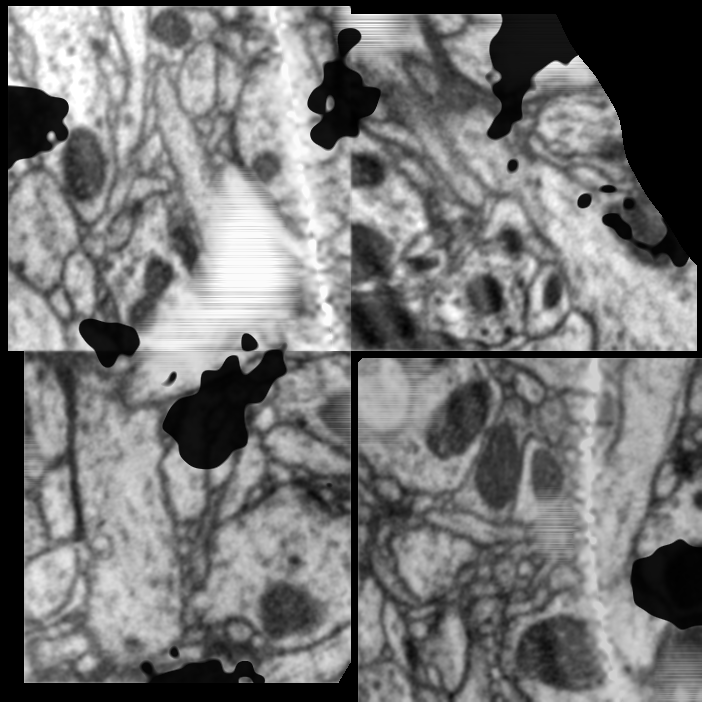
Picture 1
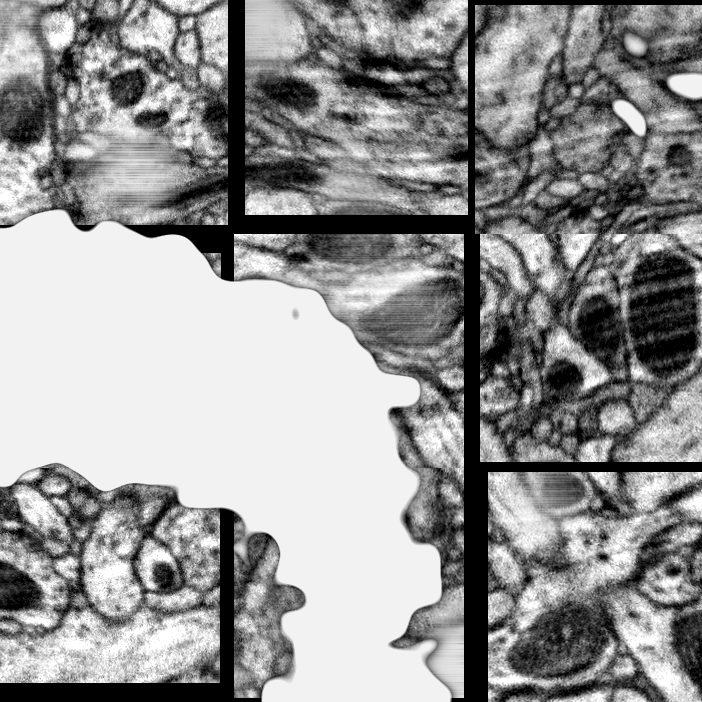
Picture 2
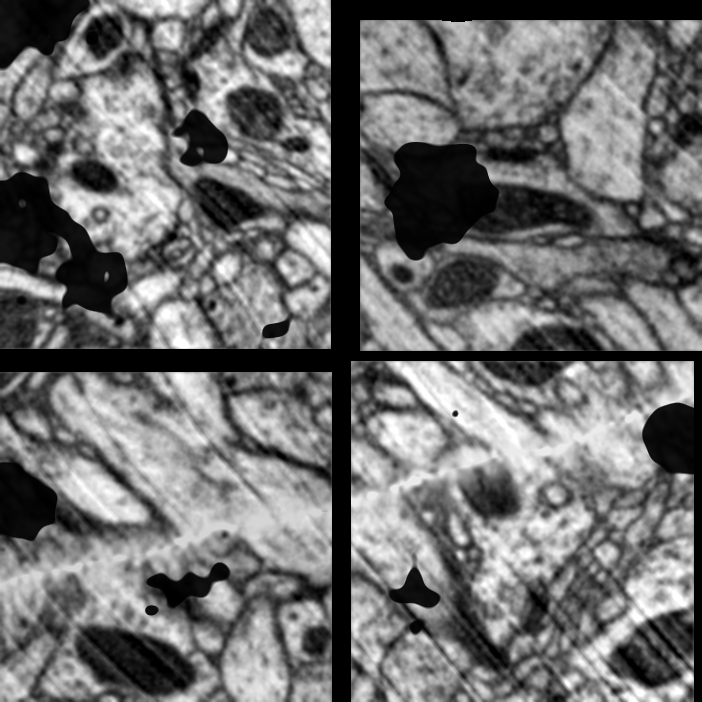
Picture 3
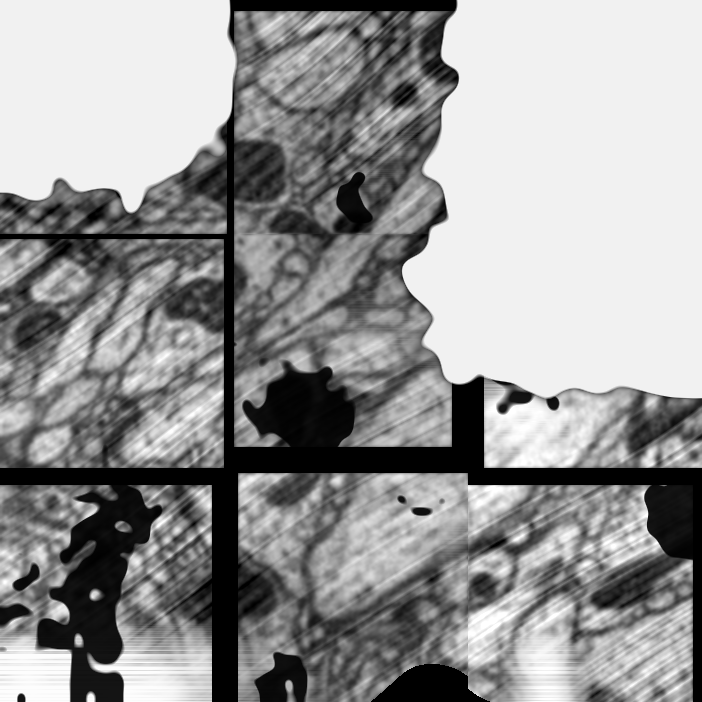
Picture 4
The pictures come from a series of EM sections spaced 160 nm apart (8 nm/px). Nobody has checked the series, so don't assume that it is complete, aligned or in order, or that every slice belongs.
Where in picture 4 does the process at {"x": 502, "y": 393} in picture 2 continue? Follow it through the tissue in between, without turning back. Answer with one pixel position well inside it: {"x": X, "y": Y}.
{"x": 174, "y": 424}

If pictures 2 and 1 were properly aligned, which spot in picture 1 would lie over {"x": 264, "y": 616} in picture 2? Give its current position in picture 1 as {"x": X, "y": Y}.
{"x": 535, "y": 209}

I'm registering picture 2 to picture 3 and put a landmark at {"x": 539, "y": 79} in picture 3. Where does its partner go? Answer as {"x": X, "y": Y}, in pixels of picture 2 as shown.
{"x": 419, "y": 21}

